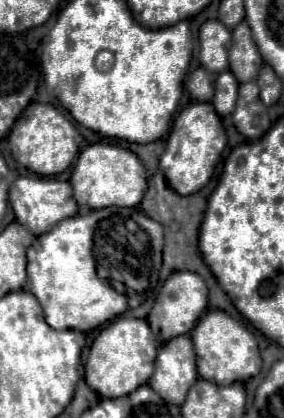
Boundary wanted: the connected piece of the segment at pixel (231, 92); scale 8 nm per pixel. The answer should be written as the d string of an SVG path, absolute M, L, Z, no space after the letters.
M227 70L221 72L215 80L215 98L213 98L213 106L217 110L219 116L227 116L235 110L235 100L237 100L237 88L239 82L235 80L235 76Z

